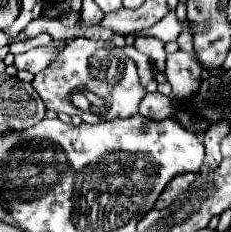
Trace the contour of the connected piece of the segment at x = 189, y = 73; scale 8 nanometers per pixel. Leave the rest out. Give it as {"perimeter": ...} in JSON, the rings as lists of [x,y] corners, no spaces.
{"perimeter":[[[177,50],[173,54],[167,54],[167,80],[173,86],[175,98],[183,98],[183,94],[191,94],[195,86],[199,86],[203,66],[199,60],[185,50]]]}

